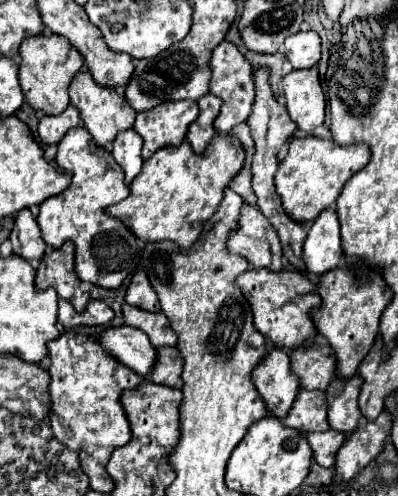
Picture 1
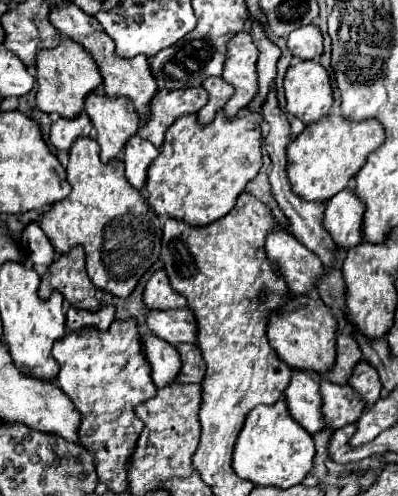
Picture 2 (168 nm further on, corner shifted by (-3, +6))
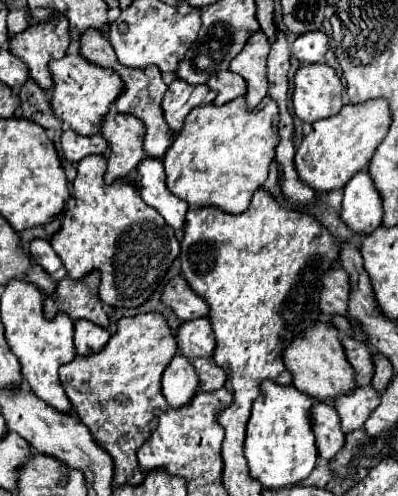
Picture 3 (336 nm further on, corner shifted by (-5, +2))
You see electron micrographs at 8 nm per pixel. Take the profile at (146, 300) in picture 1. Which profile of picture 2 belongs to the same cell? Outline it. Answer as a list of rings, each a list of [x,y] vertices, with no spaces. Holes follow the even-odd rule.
[[[157,270],[143,292],[143,300],[147,304],[147,308],[151,310],[171,310],[171,308],[183,308],[187,306],[187,300],[179,294],[175,294],[175,290],[171,290],[171,282],[167,278],[165,270]]]

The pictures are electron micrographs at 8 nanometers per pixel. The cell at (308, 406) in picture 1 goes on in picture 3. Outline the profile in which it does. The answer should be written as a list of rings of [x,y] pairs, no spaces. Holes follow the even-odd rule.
[[[361,386],[349,394],[337,396],[333,406],[341,418],[341,430],[347,434],[365,424],[371,412],[379,406],[379,394],[371,386]]]

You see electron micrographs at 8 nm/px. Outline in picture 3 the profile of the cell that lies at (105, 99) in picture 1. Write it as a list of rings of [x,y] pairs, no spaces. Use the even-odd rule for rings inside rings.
[[[107,112],[101,124],[101,134],[109,146],[105,182],[113,182],[115,178],[127,176],[131,170],[135,170],[141,156],[145,156],[145,124],[129,114]]]

